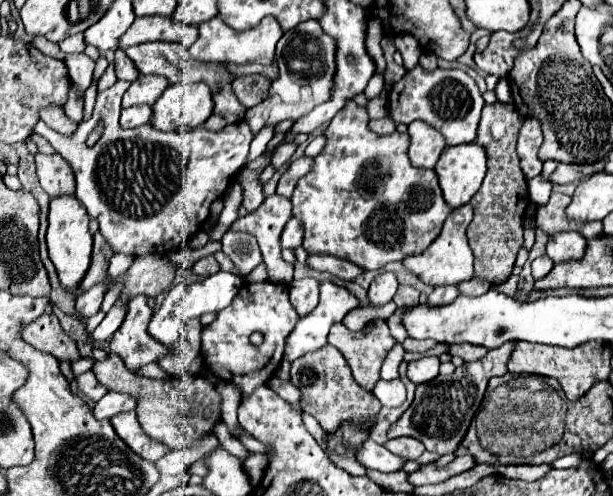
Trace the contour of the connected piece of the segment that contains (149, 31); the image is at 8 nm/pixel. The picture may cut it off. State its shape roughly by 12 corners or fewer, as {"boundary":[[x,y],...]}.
{"boundary":[[137,17],[121,37],[129,43],[177,41],[191,47],[195,25],[171,17]]}

